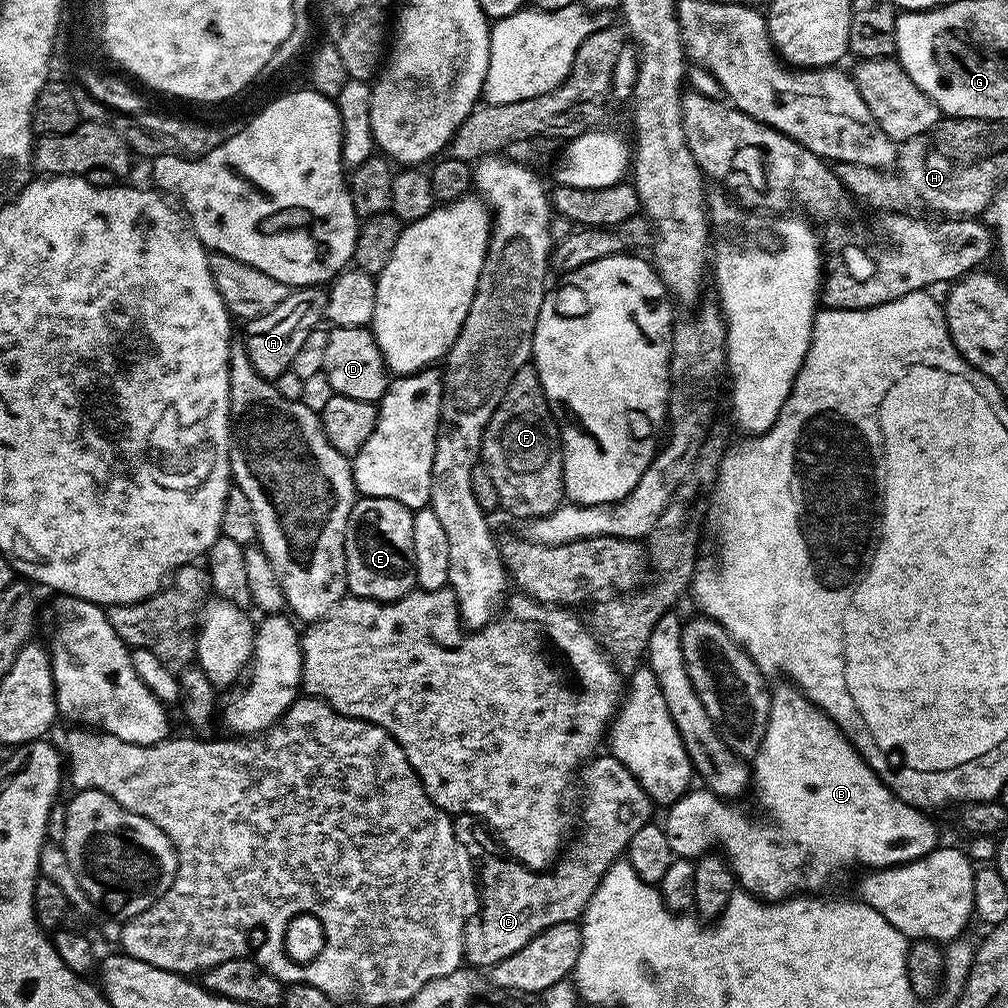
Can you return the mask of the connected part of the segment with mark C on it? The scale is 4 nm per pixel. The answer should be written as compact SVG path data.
M600 754L587 761L579 769L578 784L579 780L588 791L584 813L580 816L584 825L576 841L563 849L551 870L534 872L507 855L488 856L498 848L497 841L487 831L480 832L481 825L476 817L463 814L455 817L454 834L458 842L469 856L484 856L478 860L478 907L464 928L464 960L469 965L481 970L491 969L493 964L510 958L510 954L518 954L526 942L550 926L567 920L579 921L606 870L627 853L630 838L653 819L651 797L634 774L611 754Z

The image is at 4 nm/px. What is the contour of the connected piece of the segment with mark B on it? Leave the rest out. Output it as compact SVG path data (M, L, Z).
M784 682L781 688L773 687L770 695L772 697L772 705L770 706L770 714L768 715L768 725L766 726L766 734L762 738L762 746L754 757L754 792L756 788L756 796L760 799L760 804L764 807L764 812L769 816L770 821L755 820L748 812L743 812L739 808L739 803L725 802L721 797L715 796L714 793L708 791L703 786L693 787L687 791L680 800L673 803L668 809L668 817L662 820L662 827L666 834L666 842L670 842L670 850L673 857L683 858L695 861L697 858L703 857L705 854L711 853L712 848L717 844L721 848L723 859L729 868L732 869L732 875L736 877L737 885L743 891L752 893L753 896L765 902L779 902L789 899L797 894L816 894L819 888L831 878L835 872L840 872L843 868L852 868L855 864L861 864L864 870L875 870L878 868L895 868L898 864L909 864L911 860L922 858L926 853L937 847L936 828L927 820L925 813L921 809L907 804L905 800L900 800L895 792L888 785L883 784L880 777L876 775L876 771L860 757L856 747L848 741L848 737L840 731L840 727L822 711L818 705L811 704L809 700L801 694L799 688L791 683Z

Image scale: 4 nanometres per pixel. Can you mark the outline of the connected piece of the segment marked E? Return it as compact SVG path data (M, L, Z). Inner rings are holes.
M360 496L344 535L348 592L363 600L392 604L417 587L414 558L414 512L394 498Z

